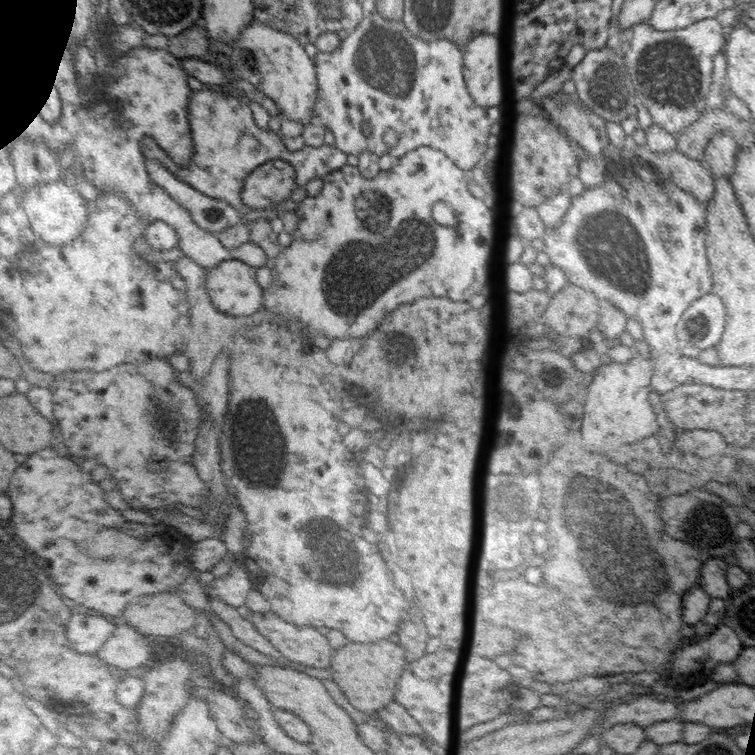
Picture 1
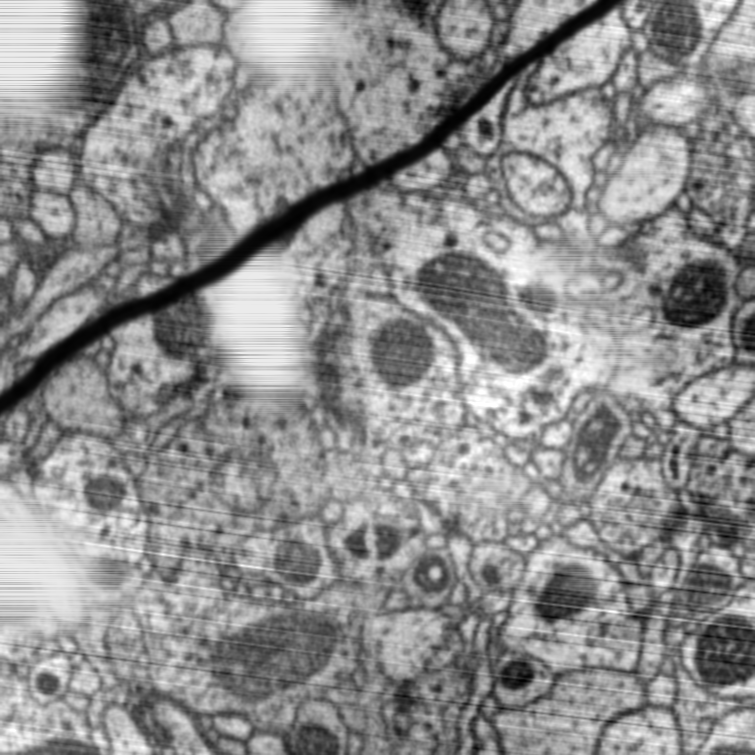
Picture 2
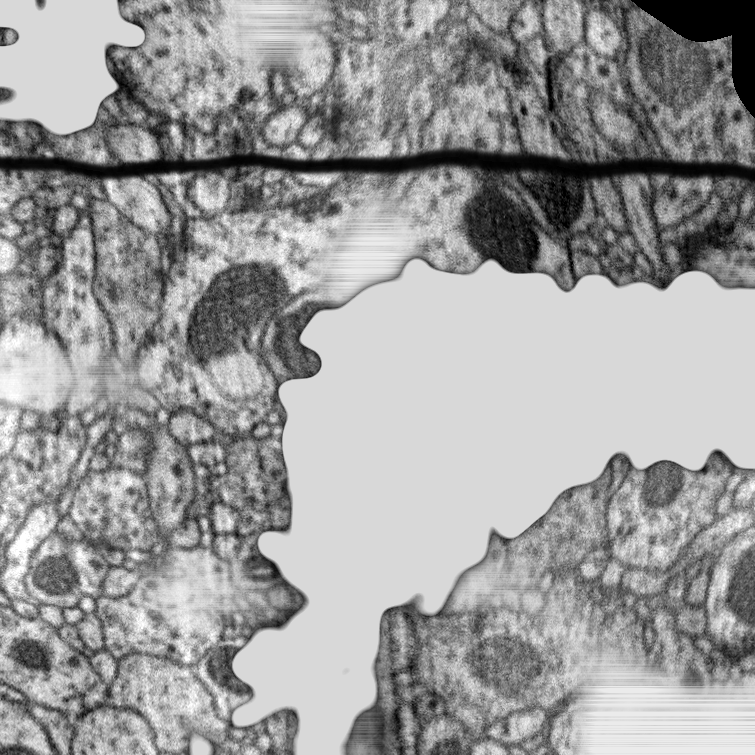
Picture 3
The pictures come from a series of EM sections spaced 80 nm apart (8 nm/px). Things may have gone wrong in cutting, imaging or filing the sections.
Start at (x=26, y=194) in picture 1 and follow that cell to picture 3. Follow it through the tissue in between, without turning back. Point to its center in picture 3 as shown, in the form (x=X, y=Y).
(x=309, y=64)

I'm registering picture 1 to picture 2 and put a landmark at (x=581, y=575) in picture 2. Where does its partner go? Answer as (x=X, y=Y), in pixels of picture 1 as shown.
(x=597, y=230)

